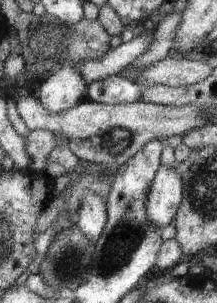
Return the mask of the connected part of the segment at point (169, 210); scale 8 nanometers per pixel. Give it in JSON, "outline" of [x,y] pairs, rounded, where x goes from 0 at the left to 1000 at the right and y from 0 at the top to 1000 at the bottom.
{"outline":[[[742,545],[673,667],[691,733],[710,733],[733,759],[797,736],[820,683],[839,673],[843,620],[839,578],[802,551]]]}

